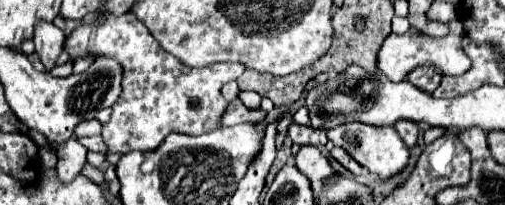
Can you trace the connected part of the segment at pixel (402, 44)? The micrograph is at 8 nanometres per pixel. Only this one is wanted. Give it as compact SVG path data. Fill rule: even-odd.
M460 20L452 21L449 33L444 37L429 37L429 35L421 33L415 25L411 25L411 29L407 33L403 33L403 35L391 33L385 39L385 43L377 55L379 71L383 71L391 81L403 81L409 71L413 71L415 67L423 67L423 65L433 65L441 73L461 75L461 73L465 73L465 69L469 69L469 57L465 57L465 53L463 53L462 40L464 37L465 33L463 33Z

